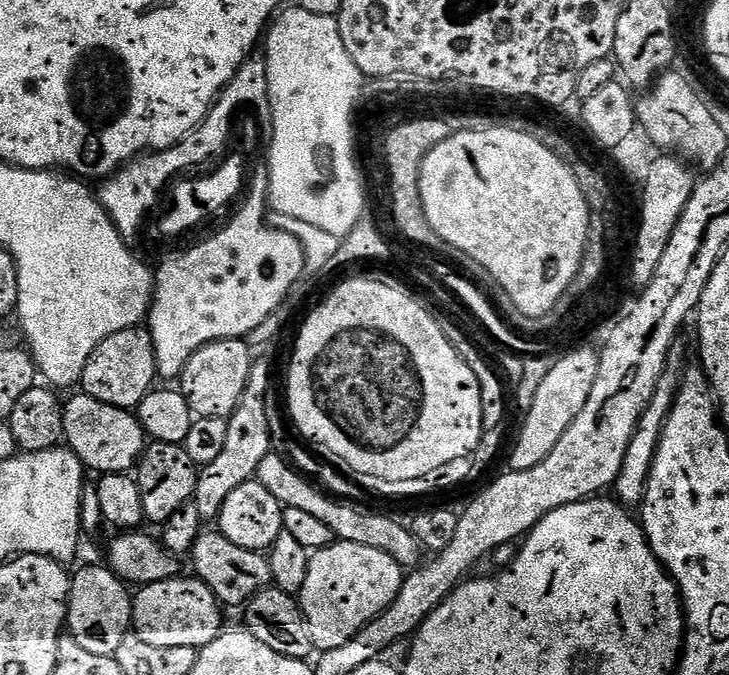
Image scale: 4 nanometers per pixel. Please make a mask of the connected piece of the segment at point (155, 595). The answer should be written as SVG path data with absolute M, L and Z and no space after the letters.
M177 574L171 580L145 584L132 602L132 628L150 646L186 646L202 649L220 635L222 605L205 584L191 575Z

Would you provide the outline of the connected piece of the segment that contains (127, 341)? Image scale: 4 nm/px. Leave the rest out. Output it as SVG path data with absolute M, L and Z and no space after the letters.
M134 327L110 334L110 338L97 346L86 362L79 387L83 395L98 398L98 402L135 410L153 391L155 380L158 380L158 373L152 359L152 340L147 331Z

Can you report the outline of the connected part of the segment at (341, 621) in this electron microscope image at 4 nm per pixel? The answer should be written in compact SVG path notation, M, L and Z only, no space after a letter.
M341 540L328 548L323 548L320 552L311 553L306 586L300 592L298 599L310 626L313 645L320 652L346 646L346 642L350 642L354 634L362 631L374 617L388 609L390 602L394 602L405 575L405 569L400 567L397 560L390 558L390 554L374 550L370 546L358 546L354 542Z

